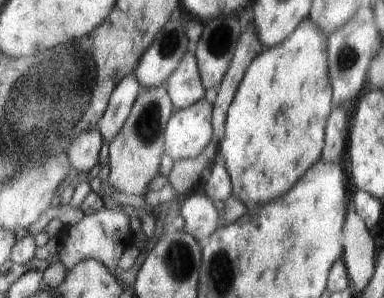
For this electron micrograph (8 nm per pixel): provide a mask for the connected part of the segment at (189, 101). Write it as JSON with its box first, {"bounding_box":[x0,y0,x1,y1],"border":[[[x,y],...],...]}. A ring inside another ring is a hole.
{"bounding_box":[168,47,206,110],"border":[[[195,47],[189,51],[183,64],[179,66],[179,70],[169,80],[168,91],[177,110],[191,108],[191,106],[205,100],[206,88]]]}

